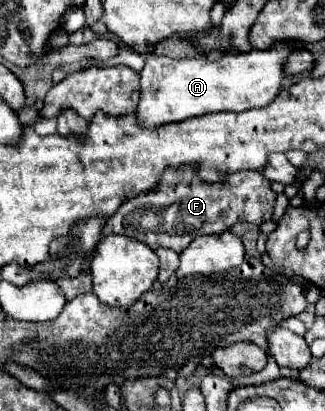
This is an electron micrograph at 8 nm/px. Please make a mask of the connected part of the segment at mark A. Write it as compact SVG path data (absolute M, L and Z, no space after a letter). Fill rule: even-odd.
M275 41L267 49L225 53L215 61L205 57L159 61L149 55L141 71L141 99L137 107L139 123L151 127L207 113L237 113L253 107L267 107L277 97L283 83L281 79L285 77L285 61L297 51L297 47L297 41Z

